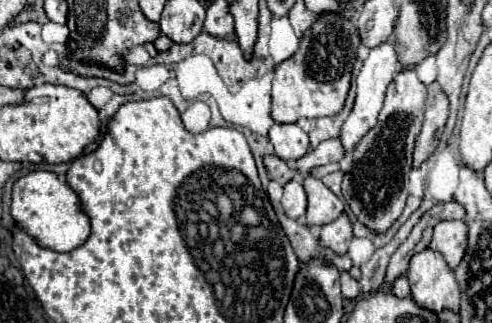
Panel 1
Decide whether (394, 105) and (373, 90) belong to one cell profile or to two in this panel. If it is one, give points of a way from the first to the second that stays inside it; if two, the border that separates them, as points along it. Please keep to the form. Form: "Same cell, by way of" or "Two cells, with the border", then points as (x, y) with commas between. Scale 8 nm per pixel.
Two cells, with the border (353, 152), (357, 143), (377, 124), (379, 113), (384, 105), (387, 89), (393, 82), (394, 76), (401, 69)

